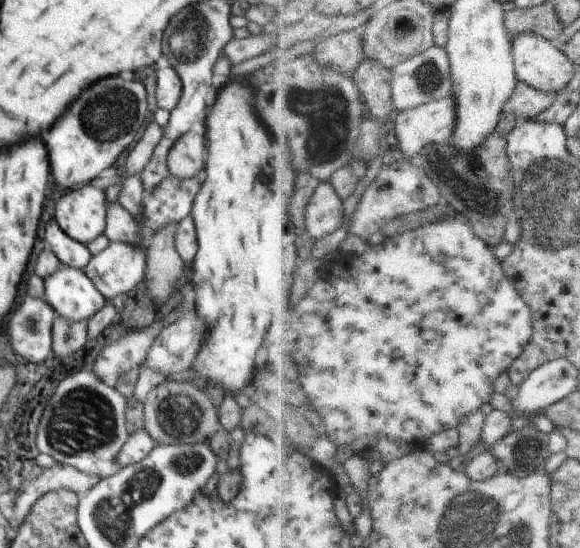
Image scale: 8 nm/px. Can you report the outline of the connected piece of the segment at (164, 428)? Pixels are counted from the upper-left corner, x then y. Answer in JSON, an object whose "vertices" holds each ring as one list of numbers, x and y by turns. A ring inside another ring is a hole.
{"vertices":[[169,378,156,385,143,401,145,430,155,444,204,443,222,428,215,406,206,390,192,381,173,381]]}

